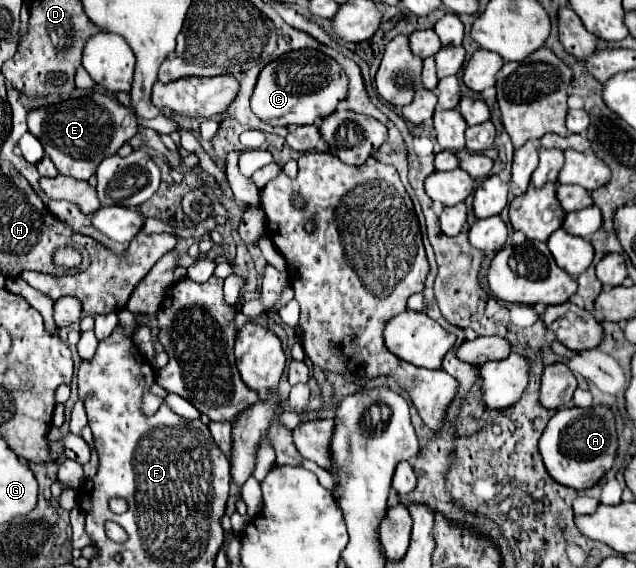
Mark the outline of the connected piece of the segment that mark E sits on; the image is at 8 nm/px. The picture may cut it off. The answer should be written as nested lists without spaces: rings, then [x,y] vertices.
[[[92,93],[80,99],[70,99],[46,109],[28,113],[28,131],[44,145],[46,155],[52,159],[60,175],[88,181],[100,161],[114,155],[138,131],[136,115],[120,105],[114,97]]]

